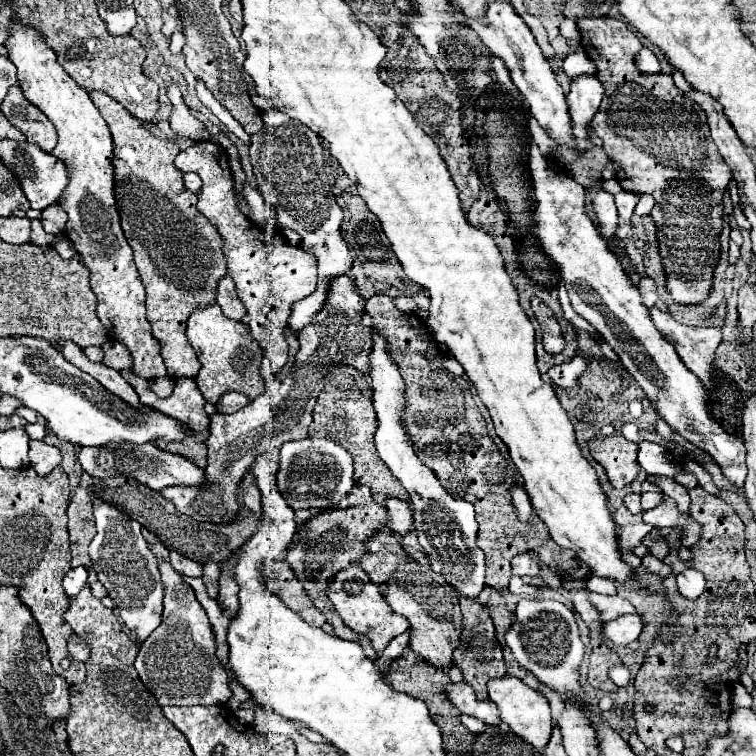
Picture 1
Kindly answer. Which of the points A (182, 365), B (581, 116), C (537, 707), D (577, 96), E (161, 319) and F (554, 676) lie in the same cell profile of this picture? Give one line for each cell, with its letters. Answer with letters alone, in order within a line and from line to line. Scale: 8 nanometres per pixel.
A E
B D
C
F

